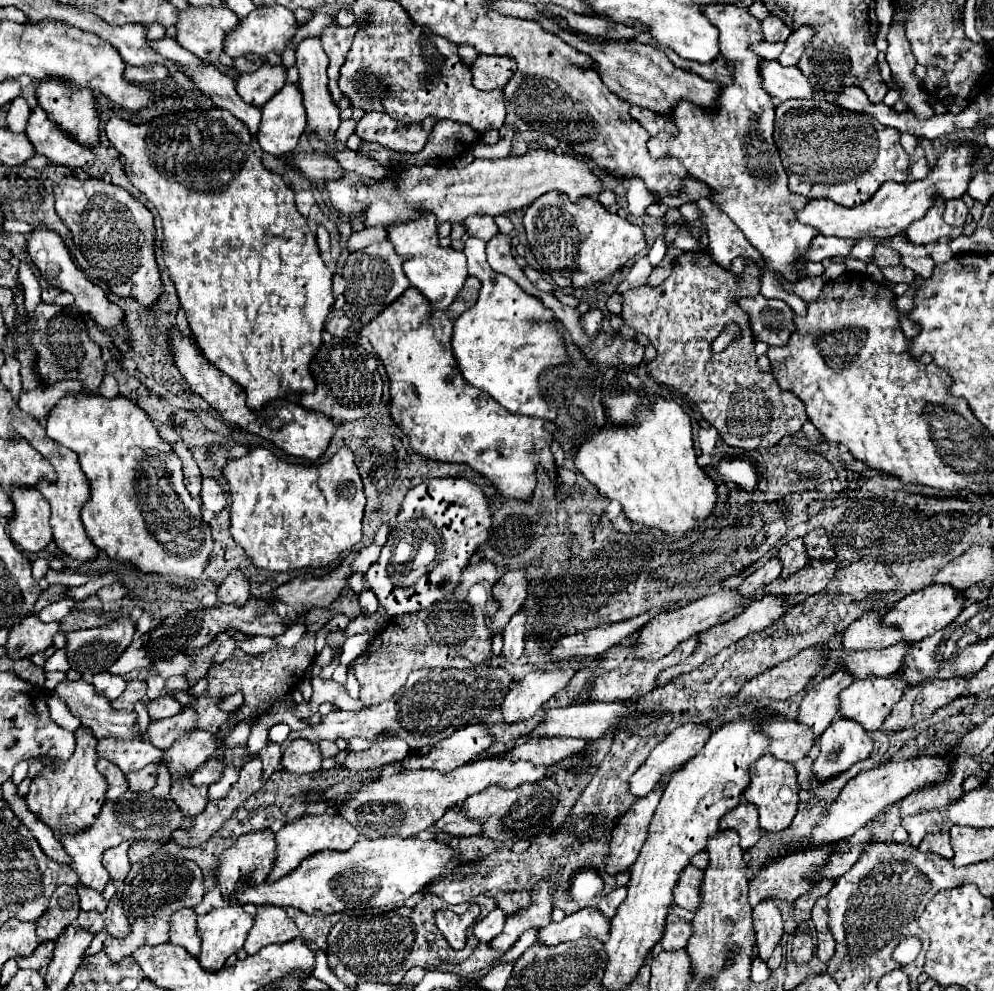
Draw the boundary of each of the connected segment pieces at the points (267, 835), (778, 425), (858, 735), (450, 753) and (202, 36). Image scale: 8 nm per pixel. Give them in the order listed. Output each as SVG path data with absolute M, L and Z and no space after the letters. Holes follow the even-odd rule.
M271 829L241 835L237 843L221 855L217 867L217 883L223 895L231 895L237 889L237 881L241 879L261 883L273 869L275 857L277 843Z
M687 251L675 259L673 273L659 287L625 291L621 313L625 323L649 337L657 349L657 357L647 363L651 379L685 393L699 407L703 419L717 427L727 445L743 449L749 449L749 445L751 449L777 445L783 435L797 433L807 419L803 401L791 391L783 391L773 375L763 373L755 363L749 319L733 301L755 295L759 295L759 269L753 263L739 283L705 251ZM731 321L741 325L741 335L725 351L715 353L711 343Z
M835 717L819 739L819 757L813 771L819 779L829 779L853 763L867 759L873 751L873 741L855 719Z
M467 725L455 731L451 737L433 745L425 755L417 753L403 759L405 769L437 769L451 771L453 767L465 765L471 757L483 753L495 743L487 725Z
M189 7L187 11L181 11L179 15L181 19L175 25L177 27L175 41L181 47L195 53L203 63L211 63L211 65L219 63L219 55L225 51L225 37L239 25L239 17L227 7L205 7L205 9Z

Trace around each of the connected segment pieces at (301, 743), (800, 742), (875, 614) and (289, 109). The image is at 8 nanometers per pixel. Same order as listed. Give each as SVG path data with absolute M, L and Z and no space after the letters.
M293 739L285 749L281 765L293 773L315 773L321 769L319 743L307 739Z
M773 719L765 725L765 733L773 739L769 753L781 761L795 763L809 755L815 745L813 731L799 723L797 719Z
M865 611L857 621L853 621L843 635L843 647L859 649L881 649L903 639L903 633L897 625L887 625L881 611Z
M287 83L277 95L273 95L263 105L261 111L263 117L257 133L261 149L273 157L293 153L307 123L303 95L297 85Z

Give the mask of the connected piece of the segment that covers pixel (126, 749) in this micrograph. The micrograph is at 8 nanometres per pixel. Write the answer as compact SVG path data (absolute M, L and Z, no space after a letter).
M99 741L99 755L117 763L121 771L141 771L145 765L159 761L163 751L149 741Z

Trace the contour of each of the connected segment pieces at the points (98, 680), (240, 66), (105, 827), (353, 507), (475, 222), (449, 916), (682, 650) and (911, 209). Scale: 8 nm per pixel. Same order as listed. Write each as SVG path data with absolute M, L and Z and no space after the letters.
M97 673L93 677L93 685L97 687L97 691L101 691L107 699L117 699L125 687L127 687L127 681L123 677L117 677L117 675L111 675L111 673Z
M237 57L235 59L235 71L237 73L253 73L261 65L265 65L265 59L255 59L255 61L249 61L247 57Z
M163 765L159 771L159 781L157 781L155 789L151 789L149 793L127 791L117 801L105 801L97 821L91 827L79 831L79 833L63 833L61 829L53 829L53 835L63 843L65 853L71 857L69 867L79 875L81 883L103 891L105 883L109 881L109 873L105 871L105 867L101 863L101 853L105 849L115 847L123 841L133 843L133 841L141 841L141 839L153 839L153 841L165 839L181 825L181 819L185 819L185 815L169 799L169 787L171 787L171 777L169 777L167 767Z
M253 447L247 455L229 459L223 475L231 493L231 535L261 569L323 567L363 537L363 481L347 447L321 465L285 463L269 449Z
M479 215L467 217L465 227L467 227L469 235L477 235L477 237L487 239L487 241L497 233L497 225L495 225L495 221L491 217L479 217Z
M472 904L463 915L455 915L451 911L435 911L435 925L447 939L453 949L463 949L467 943L467 929L476 922L480 914L478 904Z
M693 635L693 637L685 639L685 641L681 641L681 643L675 647L673 653L669 653L669 655L665 655L665 657L661 657L661 659L651 659L651 661L647 661L647 659L627 657L615 671L605 673L605 675L599 675L599 677L593 681L593 685L591 685L591 689L589 689L589 699L593 699L593 701L623 701L623 699L639 697L639 695L645 695L645 693L653 691L653 689L655 689L657 675L659 675L661 671L665 671L665 669L669 669L669 667L675 667L675 665L679 665L681 661L685 661L685 659L695 651L697 643L699 643L699 635Z
M949 145L943 155L939 155L939 163L923 181L909 181L907 185L899 185L895 181L887 181L879 187L879 191L863 205L857 207L843 207L833 203L831 199L811 199L799 213L799 221L805 225L815 227L821 235L835 235L835 237L849 237L849 239L863 239L863 237L889 237L897 231L905 231L913 221L921 219L927 209L933 205L935 197L941 195L943 199L961 197L967 191L971 179L971 165L969 151L965 147Z

